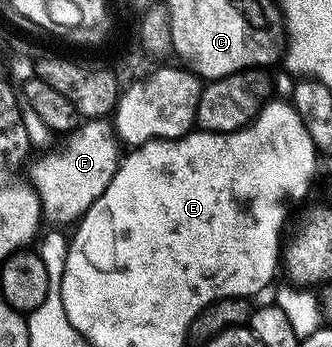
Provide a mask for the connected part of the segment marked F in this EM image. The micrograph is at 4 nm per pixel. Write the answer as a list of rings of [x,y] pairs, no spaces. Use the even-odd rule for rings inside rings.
[[[109,119],[86,120],[79,123],[65,137],[62,148],[54,148],[43,156],[35,155],[29,161],[30,178],[35,194],[41,200],[41,215],[50,219],[54,226],[73,225],[108,190],[108,182],[116,174],[120,163],[120,141]],[[34,160],[34,161],[33,161]]]

